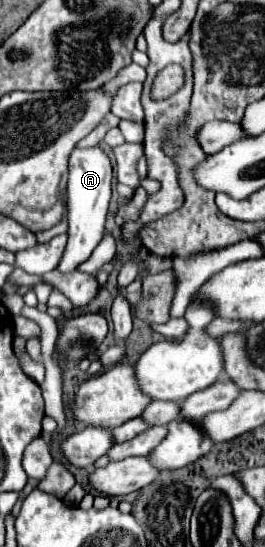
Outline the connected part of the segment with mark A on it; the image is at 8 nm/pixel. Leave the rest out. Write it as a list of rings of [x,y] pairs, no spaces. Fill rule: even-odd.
[[[101,147],[75,149],[69,159],[69,241],[57,271],[69,273],[85,263],[105,235],[105,215],[111,199],[111,161]]]

